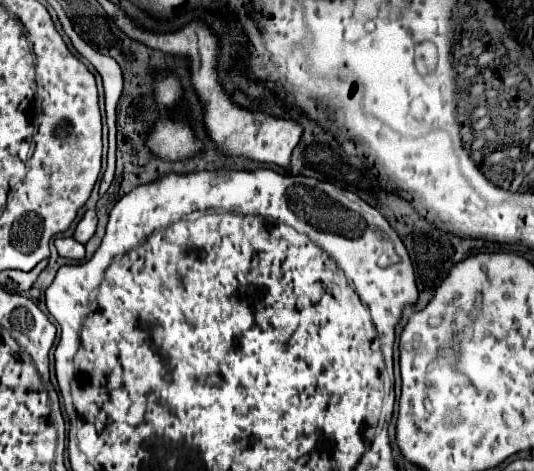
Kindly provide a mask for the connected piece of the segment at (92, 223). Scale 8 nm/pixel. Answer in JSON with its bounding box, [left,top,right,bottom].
[74,210,98,244]

